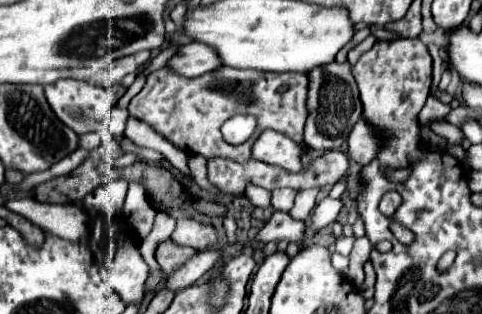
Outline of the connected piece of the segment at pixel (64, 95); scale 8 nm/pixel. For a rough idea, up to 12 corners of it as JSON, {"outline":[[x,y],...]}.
{"outline":[[82,80],[46,86],[58,120],[94,132],[116,104],[112,90]]}

